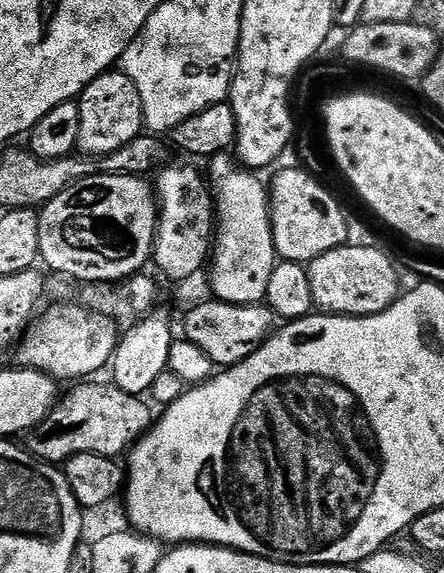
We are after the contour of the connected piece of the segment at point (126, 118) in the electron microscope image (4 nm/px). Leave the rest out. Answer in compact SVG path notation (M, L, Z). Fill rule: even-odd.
M120 70L104 72L96 76L80 94L79 136L77 148L86 156L102 157L127 146L127 142L142 135L145 115L139 102L139 90L135 90L135 82L127 78Z

